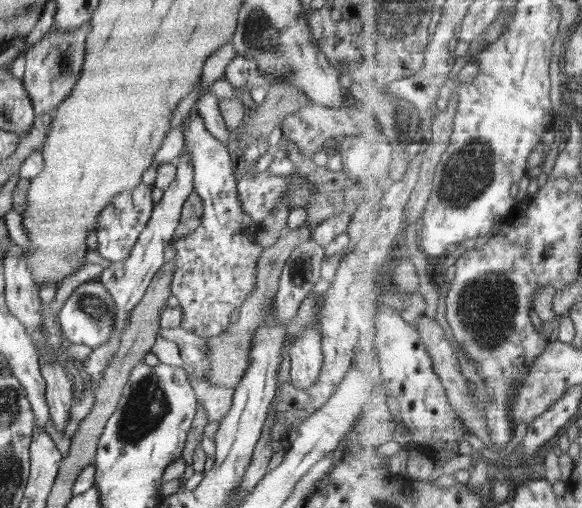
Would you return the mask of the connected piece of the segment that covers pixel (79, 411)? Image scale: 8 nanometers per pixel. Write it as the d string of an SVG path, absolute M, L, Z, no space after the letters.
M182 150L179 156L174 160L176 166L176 175L169 187L163 191L162 198L159 202L154 204L152 215L147 221L144 230L141 232L139 239L131 248L129 257L125 257L123 260L123 278L103 278L99 276L101 284L105 285L105 288L109 290L113 302L115 302L115 315L113 315L113 329L111 329L111 335L109 335L109 341L101 344L101 346L92 349L91 355L87 357L87 360L83 361L85 364L85 372L91 376L91 383L85 386L83 393L79 396L78 400L72 401L71 408L69 409L68 422L66 428L64 428L63 436L67 440L74 438L75 432L79 429L80 424L84 422L87 414L93 410L95 406L95 388L99 386L99 382L103 380L103 370L113 362L113 356L121 344L121 334L127 326L127 320L131 316L131 310L139 304L139 300L143 298L146 288L149 286L153 275L161 268L164 263L163 251L167 248L167 245L171 244L174 235L177 231L179 220L181 220L181 212L183 210L183 204L194 190L194 174L193 164L191 164L191 156L187 150Z

